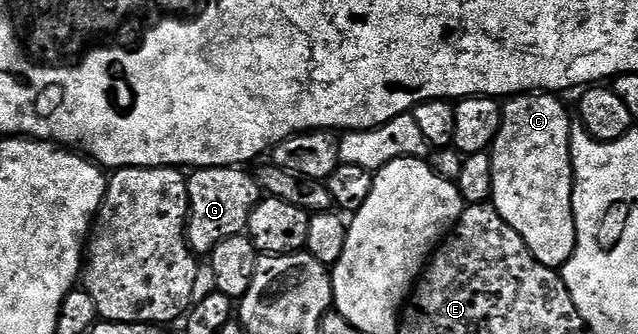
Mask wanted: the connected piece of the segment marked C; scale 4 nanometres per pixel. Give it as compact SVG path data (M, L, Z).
M554 92L515 94L501 103L502 123L489 151L492 160L492 204L500 216L528 244L532 256L548 268L565 266L576 248L576 220L574 219L574 165L570 155L572 114L566 111L559 95Z

